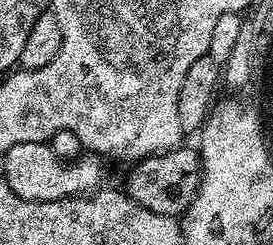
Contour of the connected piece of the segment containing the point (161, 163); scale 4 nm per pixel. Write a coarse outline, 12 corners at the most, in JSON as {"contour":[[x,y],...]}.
{"contour":[[194,146],[149,155],[125,194],[162,215],[182,216],[199,192]]}

